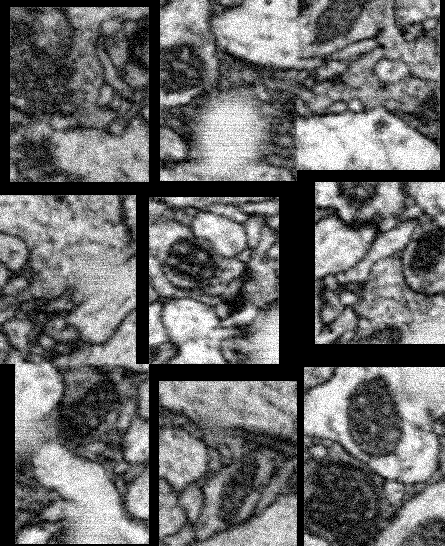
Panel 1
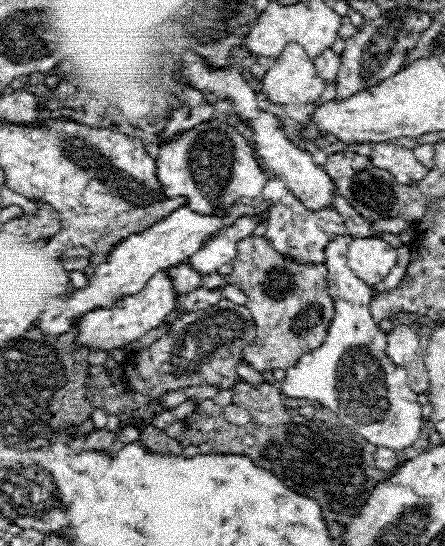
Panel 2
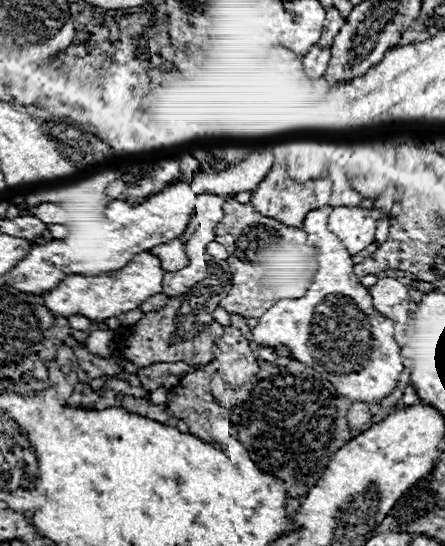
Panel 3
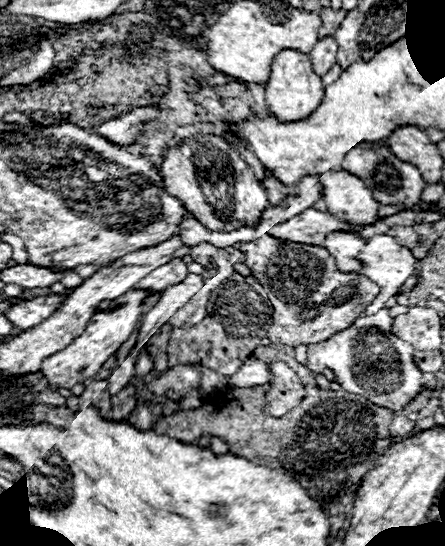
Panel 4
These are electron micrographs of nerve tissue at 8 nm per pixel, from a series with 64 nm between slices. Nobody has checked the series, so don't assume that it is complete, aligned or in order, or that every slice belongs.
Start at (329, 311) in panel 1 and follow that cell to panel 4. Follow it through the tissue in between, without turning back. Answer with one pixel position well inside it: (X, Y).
(175, 272)

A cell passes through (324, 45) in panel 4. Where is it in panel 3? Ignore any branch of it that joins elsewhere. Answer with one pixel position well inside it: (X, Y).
(315, 64)

